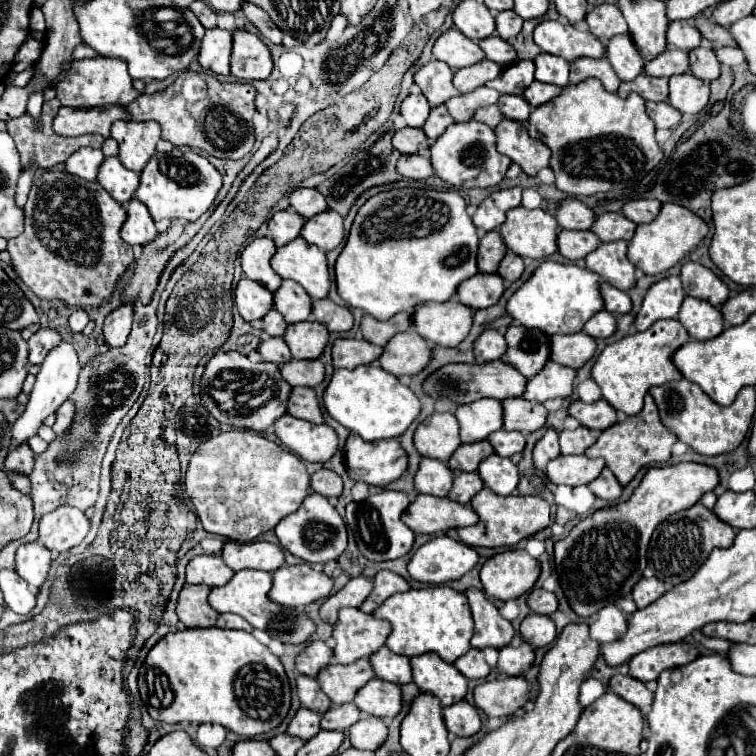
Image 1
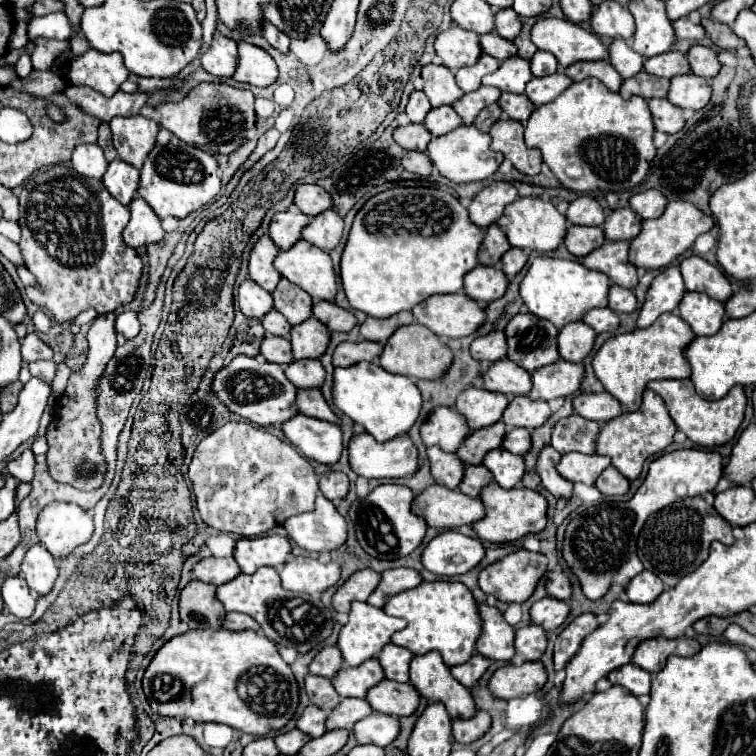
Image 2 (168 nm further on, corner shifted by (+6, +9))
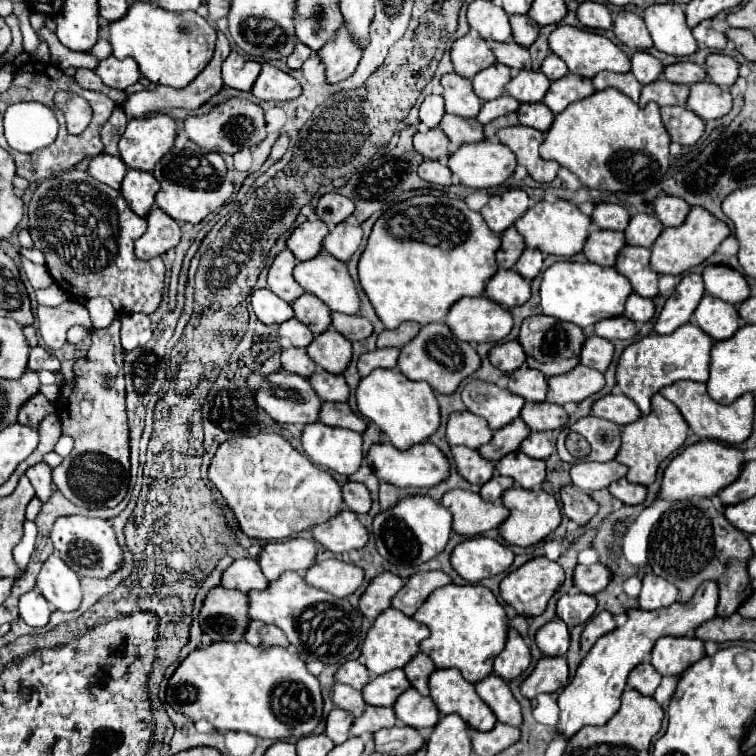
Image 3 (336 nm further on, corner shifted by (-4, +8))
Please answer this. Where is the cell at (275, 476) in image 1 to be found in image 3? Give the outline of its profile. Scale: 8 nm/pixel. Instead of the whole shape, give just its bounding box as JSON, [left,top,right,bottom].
[208,433,344,541]

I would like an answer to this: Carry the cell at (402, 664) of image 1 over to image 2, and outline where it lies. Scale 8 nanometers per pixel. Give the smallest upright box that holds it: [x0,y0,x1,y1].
[376,644,412,682]

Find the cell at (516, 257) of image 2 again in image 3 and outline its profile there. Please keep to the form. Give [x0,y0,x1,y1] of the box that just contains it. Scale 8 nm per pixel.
[514,249,544,281]

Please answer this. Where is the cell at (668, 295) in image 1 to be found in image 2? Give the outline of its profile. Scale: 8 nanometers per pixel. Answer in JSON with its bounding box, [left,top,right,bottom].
[636,266,686,328]

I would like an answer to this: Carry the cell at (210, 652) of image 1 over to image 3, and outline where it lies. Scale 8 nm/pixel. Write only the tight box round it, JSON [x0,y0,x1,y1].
[166,641,324,741]

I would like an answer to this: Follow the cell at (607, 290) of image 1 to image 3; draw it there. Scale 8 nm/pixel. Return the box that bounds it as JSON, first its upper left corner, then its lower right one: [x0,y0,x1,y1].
[624,293,656,323]

